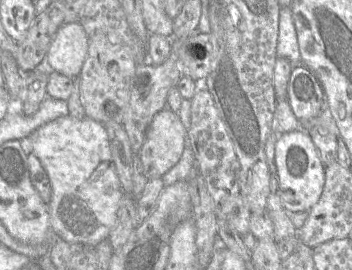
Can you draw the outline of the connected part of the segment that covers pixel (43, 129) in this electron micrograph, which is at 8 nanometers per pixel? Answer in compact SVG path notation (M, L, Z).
M68 115L44 124L30 137L32 152L39 159L52 186L48 208L54 238L94 247L107 239L116 225L124 192L104 125L87 116L76 119Z

